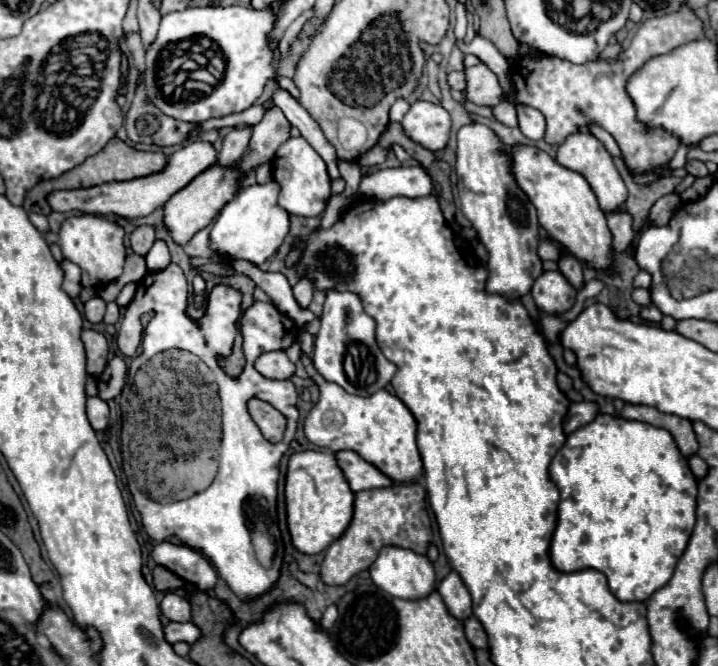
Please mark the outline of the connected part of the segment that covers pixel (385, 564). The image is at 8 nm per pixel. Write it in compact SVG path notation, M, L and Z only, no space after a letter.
M387 546L381 550L375 564L369 568L369 574L377 588L403 600L421 600L421 598L427 598L435 590L435 572L427 556L419 556L411 550L403 550L395 546Z

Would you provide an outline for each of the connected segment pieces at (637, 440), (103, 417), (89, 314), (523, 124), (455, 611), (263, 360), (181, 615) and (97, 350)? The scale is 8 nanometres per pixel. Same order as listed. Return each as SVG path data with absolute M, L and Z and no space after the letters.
M599 414L593 422L569 434L565 446L551 460L549 476L561 492L559 520L551 540L551 562L557 570L595 568L607 576L611 592L625 602L645 602L671 580L695 526L697 480L667 430Z
M87 398L87 418L93 430L105 430L109 422L109 406L101 398Z
M99 296L87 300L83 314L91 324L99 324L103 320L103 314L105 314L105 300L101 300Z
M521 106L519 112L519 128L529 140L541 140L545 134L545 116L529 106Z
M451 572L449 576L445 576L445 580L439 584L437 592L441 594L449 614L457 620L467 620L471 618L471 594L465 588L465 584L461 582L457 572Z
M283 350L265 352L255 362L255 368L265 378L271 378L271 380L287 380L287 378L291 378L295 374L295 364L287 358L287 354Z
M175 592L165 594L165 598L161 600L161 612L163 612L163 616L167 616L173 622L189 622L191 620L189 602Z
M83 330L81 340L85 346L85 354L87 354L87 372L93 376L99 376L103 368L107 366L107 354L109 354L107 340L103 334L95 330Z

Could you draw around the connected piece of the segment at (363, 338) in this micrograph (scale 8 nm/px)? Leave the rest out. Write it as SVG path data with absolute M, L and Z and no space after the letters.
M329 290L323 306L321 328L315 336L313 348L313 366L327 380L339 384L345 392L357 396L371 396L377 390L385 388L393 374L397 372L377 346L375 340L375 320L363 312L361 300L353 292L335 292Z

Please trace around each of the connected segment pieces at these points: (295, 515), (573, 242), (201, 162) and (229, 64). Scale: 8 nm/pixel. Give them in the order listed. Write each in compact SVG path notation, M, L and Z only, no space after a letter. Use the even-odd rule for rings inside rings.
M305 450L289 458L285 500L287 500L287 524L295 548L305 554L319 554L347 530L353 518L355 492L349 488L333 452Z
M513 144L507 146L505 152L511 156L511 174L515 176L515 182L537 208L541 228L545 228L545 232L565 246L577 260L587 262L593 268L605 268L613 258L611 232L587 180L579 176L579 172L563 168L555 158L535 146Z
M189 142L181 150L177 150L163 172L145 176L145 178L135 178L135 180L125 180L125 182L107 182L101 186L91 186L91 188L81 188L81 190L57 190L49 196L49 206L57 212L71 212L71 210L81 210L87 214L115 214L121 218L143 218L151 214L155 208L163 206L177 190L185 188L195 176L205 172L217 162L217 150L213 148L211 142Z
M273 4L267 10L255 10L243 6L215 6L215 8L207 6L207 8L185 8L183 12L169 12L161 16L157 38L147 46L145 52L147 70L143 72L143 84L147 88L147 100L151 100L151 104L155 104L155 108L159 108L165 116L195 124L249 108L261 96L267 80L275 76L271 68L271 52L267 48L267 34L275 24L277 8L279 4ZM187 34L207 36L219 44L225 56L223 80L219 80L217 86L213 86L211 94L181 94L181 88L177 88L171 96L163 96L163 92L155 82L155 62L159 58L159 52L167 44L189 38Z

